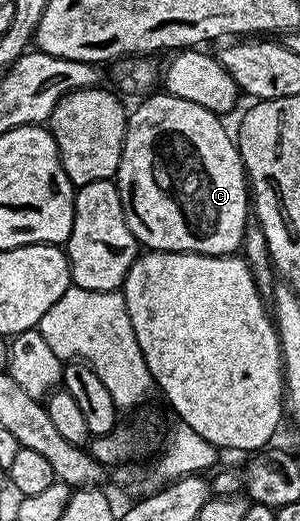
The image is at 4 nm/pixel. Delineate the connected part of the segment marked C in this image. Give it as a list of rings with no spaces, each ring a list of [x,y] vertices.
[[[153,92],[148,95],[137,107],[132,107],[125,123],[125,143],[121,149],[119,168],[115,175],[117,191],[123,204],[123,216],[127,220],[127,228],[136,236],[138,243],[149,250],[166,250],[167,252],[183,252],[184,254],[237,254],[245,241],[245,221],[251,217],[251,190],[247,185],[245,168],[241,164],[241,152],[232,133],[225,131],[220,117],[212,114],[207,108],[199,104],[191,104],[191,100],[183,100],[174,94]]]

